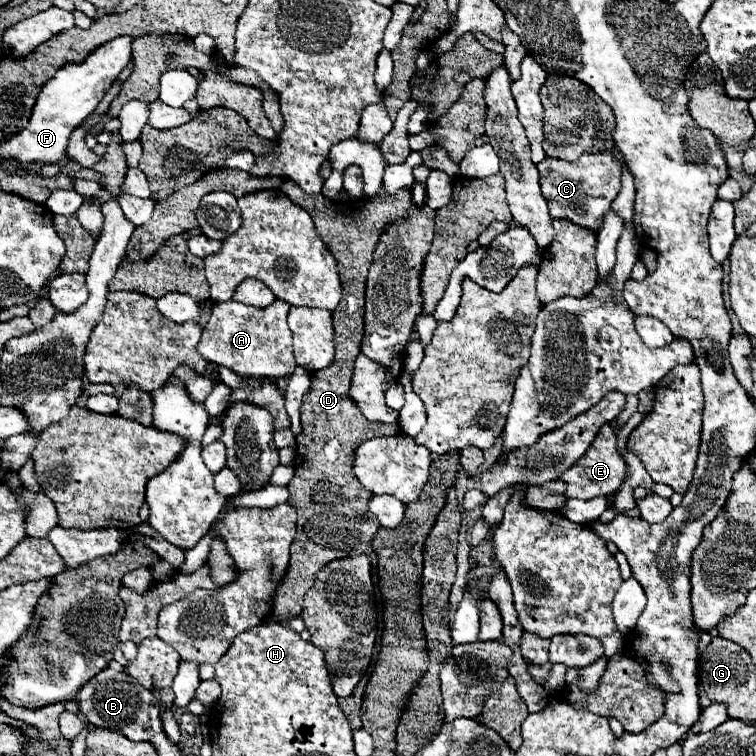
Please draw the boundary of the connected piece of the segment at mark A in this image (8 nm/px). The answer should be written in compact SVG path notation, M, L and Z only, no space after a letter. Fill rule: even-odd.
M279 298L267 308L251 308L233 300L215 302L213 314L199 342L201 356L221 366L229 366L229 370L239 376L287 380L297 368L297 362L293 358L293 338L287 326L287 312L290 308L289 303Z

